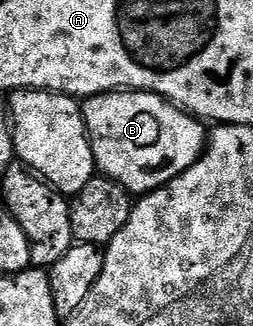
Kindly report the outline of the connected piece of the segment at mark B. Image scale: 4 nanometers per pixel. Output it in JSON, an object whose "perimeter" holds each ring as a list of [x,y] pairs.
{"perimeter":[[[113,91],[111,93],[100,93],[96,97],[89,97],[83,102],[84,126],[88,128],[88,138],[92,144],[94,151],[94,159],[96,160],[96,168],[105,177],[109,177],[112,181],[118,182],[123,189],[127,189],[133,195],[143,195],[152,193],[156,189],[163,189],[165,185],[169,185],[182,171],[186,171],[196,160],[203,154],[206,148],[206,129],[203,124],[192,114],[179,109],[177,105],[173,105],[171,101],[165,97],[159,97],[156,93],[142,93],[139,91]]]}

